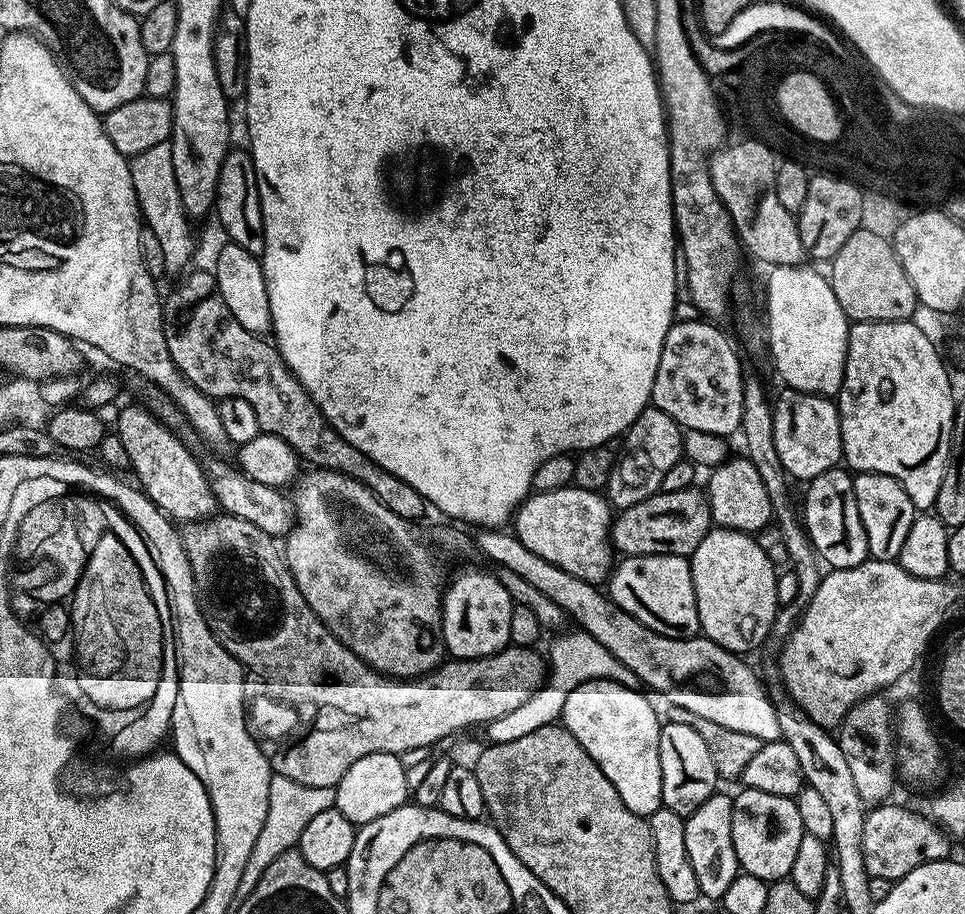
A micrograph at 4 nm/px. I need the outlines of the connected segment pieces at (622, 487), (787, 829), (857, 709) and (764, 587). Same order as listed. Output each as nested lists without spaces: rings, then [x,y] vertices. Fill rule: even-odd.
[[[655,406],[644,408],[642,414],[638,414],[638,418],[629,423],[628,431],[622,437],[624,449],[618,452],[618,459],[612,469],[610,481],[611,507],[616,510],[632,507],[635,503],[642,502],[646,497],[659,492],[662,486],[662,478],[665,478],[670,468],[684,456],[683,440],[684,432],[680,425],[674,422],[674,418],[670,418],[670,414],[658,410]]]
[[[745,787],[743,791],[735,793],[732,801],[734,850],[741,869],[747,875],[765,882],[783,880],[791,873],[798,846],[802,846],[802,838],[806,835],[795,799],[766,794],[750,787]]]
[[[883,695],[868,696],[853,706],[844,715],[838,725],[838,739],[840,749],[850,765],[850,775],[854,778],[854,786],[858,786],[858,794],[863,798],[865,805],[882,805],[889,799],[892,787],[898,783],[898,739],[894,731],[894,708],[884,701]]]
[[[713,527],[702,538],[690,557],[694,594],[698,602],[700,631],[727,652],[748,654],[765,639],[769,639],[772,623],[776,621],[778,605],[776,603],[776,578],[778,568],[763,552],[756,538],[747,532],[735,532],[729,528]]]

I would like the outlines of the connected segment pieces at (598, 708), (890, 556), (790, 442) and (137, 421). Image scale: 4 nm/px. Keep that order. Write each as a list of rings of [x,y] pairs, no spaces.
[[[615,680],[587,681],[566,698],[562,723],[574,738],[598,762],[602,774],[614,782],[614,790],[634,814],[653,816],[664,803],[662,798],[662,762],[660,730],[662,721],[652,709],[643,691],[628,690]]]
[[[856,472],[852,478],[852,489],[858,502],[858,518],[862,518],[862,526],[866,530],[869,557],[874,560],[896,560],[906,543],[906,534],[910,534],[910,526],[918,515],[910,494],[906,494],[894,478],[877,472]]]
[[[805,392],[784,395],[788,396],[777,399],[772,410],[774,447],[789,477],[807,482],[841,463],[844,447],[840,437],[840,410],[826,396],[811,396]]]
[[[132,404],[122,409],[116,416],[114,435],[122,438],[122,446],[126,446],[131,475],[137,476],[139,487],[165,516],[176,522],[195,522],[207,520],[217,511],[203,463],[196,461],[195,454],[184,445],[187,443],[147,407]]]

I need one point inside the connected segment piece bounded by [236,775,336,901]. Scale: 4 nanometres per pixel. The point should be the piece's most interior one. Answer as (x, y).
(292, 804)

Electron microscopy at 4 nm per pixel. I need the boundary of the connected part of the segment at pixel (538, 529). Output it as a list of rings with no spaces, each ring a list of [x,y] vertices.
[[[569,486],[549,492],[533,491],[516,510],[514,535],[534,550],[538,558],[546,558],[554,566],[583,580],[607,581],[614,568],[614,549],[609,541],[609,529],[614,519],[613,509],[600,492]]]

